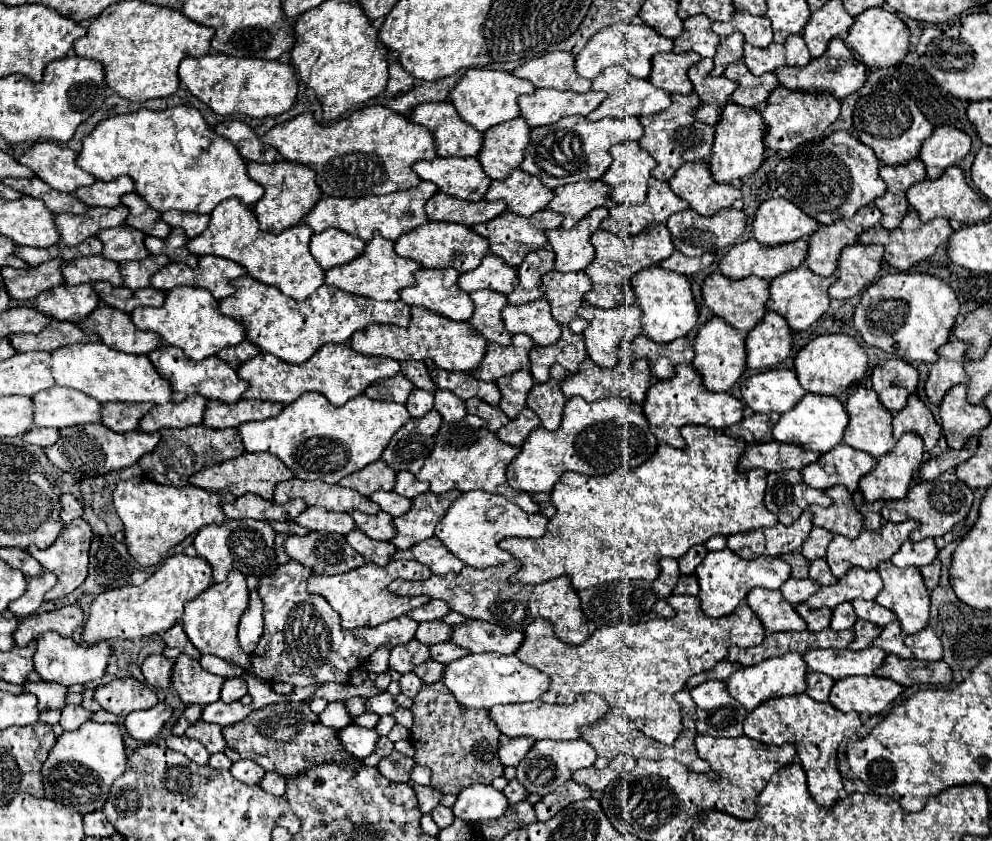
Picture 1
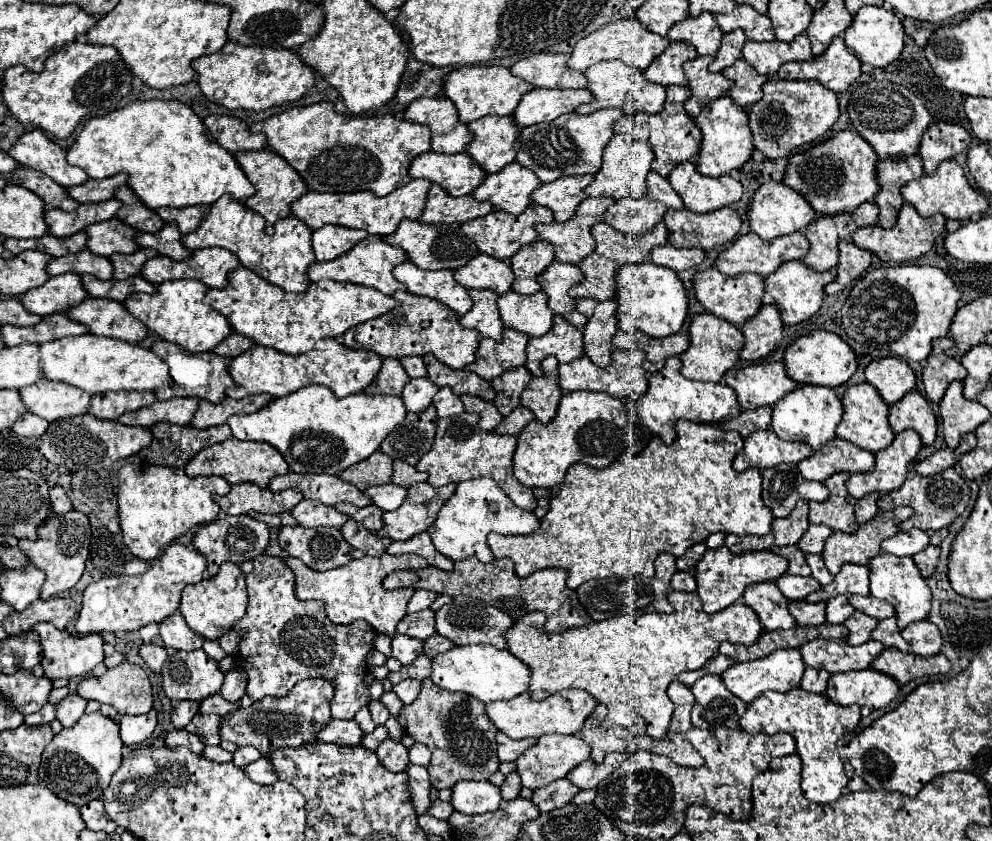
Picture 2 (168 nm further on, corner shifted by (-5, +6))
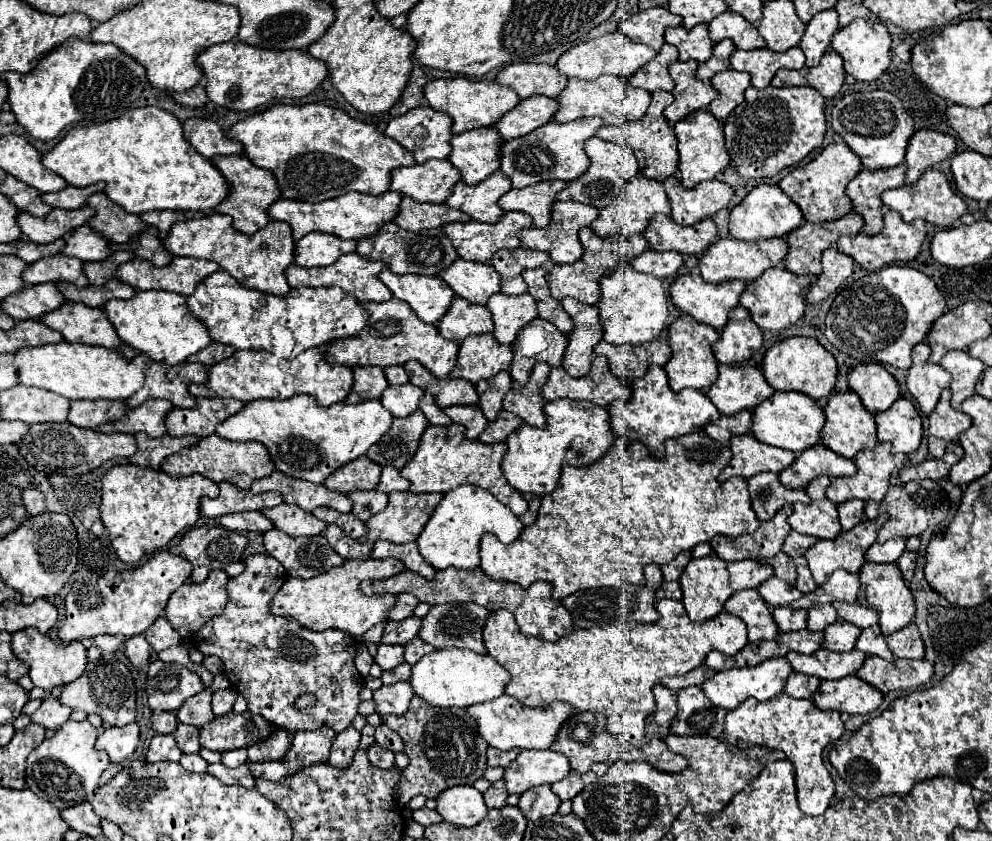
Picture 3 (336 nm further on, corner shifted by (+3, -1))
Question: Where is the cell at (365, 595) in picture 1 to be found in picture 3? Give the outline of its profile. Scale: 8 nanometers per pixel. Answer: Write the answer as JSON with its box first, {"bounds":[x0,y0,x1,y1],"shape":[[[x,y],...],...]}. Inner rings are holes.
{"bounds":[270,559,405,639],"shape":[[[362,559],[362,561],[346,561],[340,567],[334,567],[318,577],[300,579],[287,577],[280,591],[274,595],[270,603],[270,611],[280,617],[290,617],[298,621],[302,627],[312,631],[324,629],[340,629],[348,631],[350,637],[360,639],[372,625],[386,621],[386,611],[394,607],[394,595],[364,595],[358,585],[367,579],[384,579],[398,575],[405,570],[398,559]],[[388,569],[388,571],[386,571]],[[392,569],[392,571],[390,571]]]}

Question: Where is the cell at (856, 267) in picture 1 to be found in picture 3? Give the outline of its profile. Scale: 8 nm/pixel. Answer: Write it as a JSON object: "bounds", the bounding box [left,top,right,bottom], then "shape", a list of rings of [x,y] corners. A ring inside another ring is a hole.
{"bounds":[806,247,854,303],"shape":[[[830,247],[822,253],[822,269],[824,271],[818,275],[818,281],[808,289],[806,303],[820,303],[832,295],[852,275],[854,261],[838,249]]]}

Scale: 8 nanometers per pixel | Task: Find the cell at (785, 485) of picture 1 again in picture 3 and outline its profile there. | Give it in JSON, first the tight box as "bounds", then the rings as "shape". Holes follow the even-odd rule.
{"bounds":[748,473,810,519],"shape":[[[758,473],[748,479],[752,509],[756,511],[758,519],[772,519],[776,511],[784,505],[792,505],[796,501],[810,503],[810,497],[804,489],[786,489],[778,481],[776,473]]]}

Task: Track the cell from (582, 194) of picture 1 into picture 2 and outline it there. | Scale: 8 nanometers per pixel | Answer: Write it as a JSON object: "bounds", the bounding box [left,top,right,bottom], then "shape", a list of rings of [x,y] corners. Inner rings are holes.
{"bounds":[534,176,594,222],"shape":[[[562,176],[554,182],[542,184],[534,194],[534,204],[548,206],[558,222],[566,222],[574,216],[580,202],[586,198],[586,188],[592,184],[594,176]]]}

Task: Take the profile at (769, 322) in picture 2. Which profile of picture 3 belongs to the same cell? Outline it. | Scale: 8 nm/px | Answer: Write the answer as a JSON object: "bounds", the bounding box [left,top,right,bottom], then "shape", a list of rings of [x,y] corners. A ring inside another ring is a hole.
{"bounds":[712,307,762,365],"shape":[[[734,307],[728,315],[728,323],[720,333],[720,339],[712,345],[718,363],[736,365],[748,361],[762,345],[762,331],[752,321],[744,307]]]}

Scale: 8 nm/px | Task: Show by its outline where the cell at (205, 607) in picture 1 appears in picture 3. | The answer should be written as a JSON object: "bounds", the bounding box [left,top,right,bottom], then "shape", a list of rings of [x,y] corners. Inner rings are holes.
{"bounds":[164,571,230,637],"shape":[[[210,571],[202,583],[184,583],[180,589],[176,589],[164,609],[164,615],[170,621],[170,625],[182,637],[188,637],[188,635],[194,635],[208,619],[212,619],[214,615],[220,615],[228,603],[228,595],[226,595],[228,579],[230,577],[226,575],[226,571]]]}

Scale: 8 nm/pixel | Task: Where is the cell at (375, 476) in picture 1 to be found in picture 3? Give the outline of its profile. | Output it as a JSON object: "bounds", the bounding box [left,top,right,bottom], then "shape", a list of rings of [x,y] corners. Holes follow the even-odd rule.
{"bounds":[326,455,380,493],"shape":[[[366,455],[346,463],[326,479],[326,487],[338,493],[350,493],[354,489],[376,489],[380,481],[380,465],[370,461]]]}

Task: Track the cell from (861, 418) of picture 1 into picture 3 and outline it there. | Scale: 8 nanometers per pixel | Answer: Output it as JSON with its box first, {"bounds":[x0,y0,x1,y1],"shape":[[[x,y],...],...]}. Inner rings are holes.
{"bounds":[820,391,878,459],"shape":[[[854,391],[830,395],[828,405],[824,407],[824,415],[826,415],[826,423],[820,431],[820,439],[822,439],[822,445],[828,447],[830,451],[834,451],[846,459],[854,459],[854,455],[860,449],[864,449],[864,447],[872,449],[878,445],[874,415],[864,409],[864,405],[860,403],[860,397]]]}

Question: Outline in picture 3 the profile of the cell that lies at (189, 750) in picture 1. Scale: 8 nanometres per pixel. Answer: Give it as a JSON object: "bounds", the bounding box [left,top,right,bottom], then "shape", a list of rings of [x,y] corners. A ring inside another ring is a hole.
{"bounds":[146,735,180,763],"shape":[[[154,735],[152,743],[146,753],[148,763],[158,763],[158,761],[178,761],[180,759],[180,749],[174,741],[172,735]]]}

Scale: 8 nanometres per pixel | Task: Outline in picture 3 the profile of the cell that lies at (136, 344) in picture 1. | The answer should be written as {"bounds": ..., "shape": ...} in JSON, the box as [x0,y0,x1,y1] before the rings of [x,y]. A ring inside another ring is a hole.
{"bounds":[40,303,122,349],"shape":[[[64,303],[62,307],[46,313],[40,321],[62,333],[70,343],[100,345],[106,349],[118,349],[122,343],[102,309],[92,309],[82,303]]]}

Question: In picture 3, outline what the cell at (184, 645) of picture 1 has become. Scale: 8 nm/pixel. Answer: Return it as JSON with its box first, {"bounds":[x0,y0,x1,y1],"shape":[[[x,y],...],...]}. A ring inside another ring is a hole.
{"bounds":[144,617,180,653],"shape":[[[158,617],[154,625],[148,627],[148,631],[144,633],[146,641],[152,645],[152,649],[156,653],[172,647],[172,645],[178,645],[180,643],[180,635],[172,629],[172,625],[164,619],[164,617]]]}

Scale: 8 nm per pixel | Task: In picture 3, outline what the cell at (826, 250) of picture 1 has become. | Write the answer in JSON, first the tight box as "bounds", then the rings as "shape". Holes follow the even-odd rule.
{"bounds":[782,211,864,275],"shape":[[[850,211],[848,215],[828,223],[800,225],[786,237],[788,255],[782,261],[784,267],[796,275],[820,275],[822,251],[832,247],[842,235],[860,233],[862,225],[864,225],[864,219],[856,211]]]}

